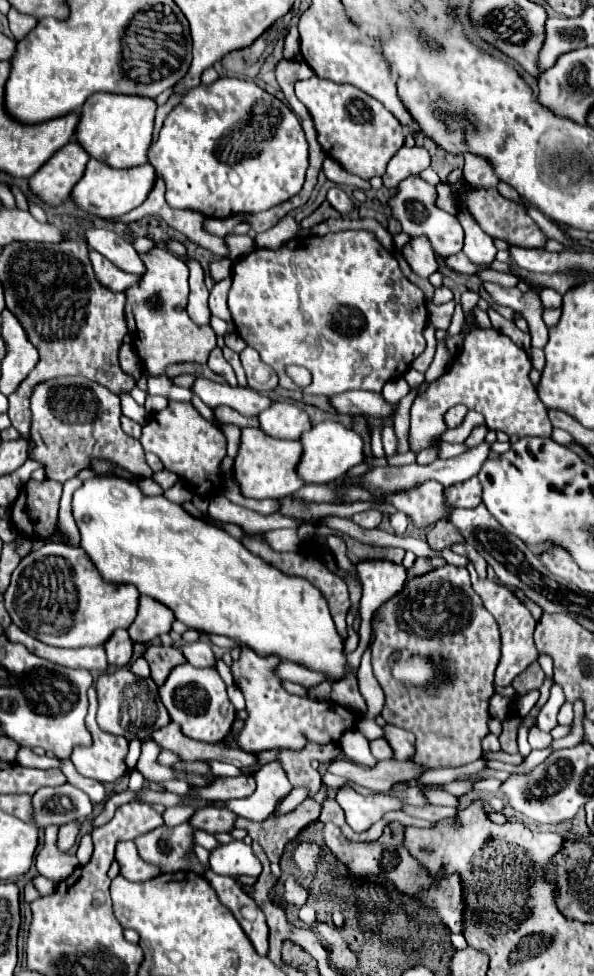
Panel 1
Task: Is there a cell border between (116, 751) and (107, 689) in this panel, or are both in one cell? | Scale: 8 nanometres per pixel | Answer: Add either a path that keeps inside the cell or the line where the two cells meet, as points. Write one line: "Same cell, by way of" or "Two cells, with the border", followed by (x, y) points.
Two cells, with the border (94, 685), (99, 700), (98, 726), (101, 726), (106, 732), (110, 732), (110, 734), (125, 736), (129, 741)

